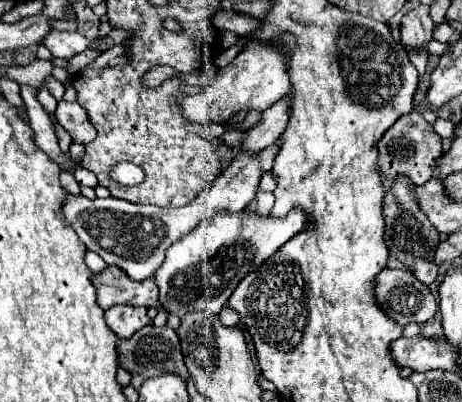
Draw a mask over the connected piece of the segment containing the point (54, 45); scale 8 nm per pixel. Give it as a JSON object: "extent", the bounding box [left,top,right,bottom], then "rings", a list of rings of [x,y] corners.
{"extent":[43,29,89,59],"rings":[[[53,29],[43,37],[43,45],[53,53],[53,57],[71,59],[73,55],[85,51],[89,47],[89,41],[77,31],[55,31]]]}

